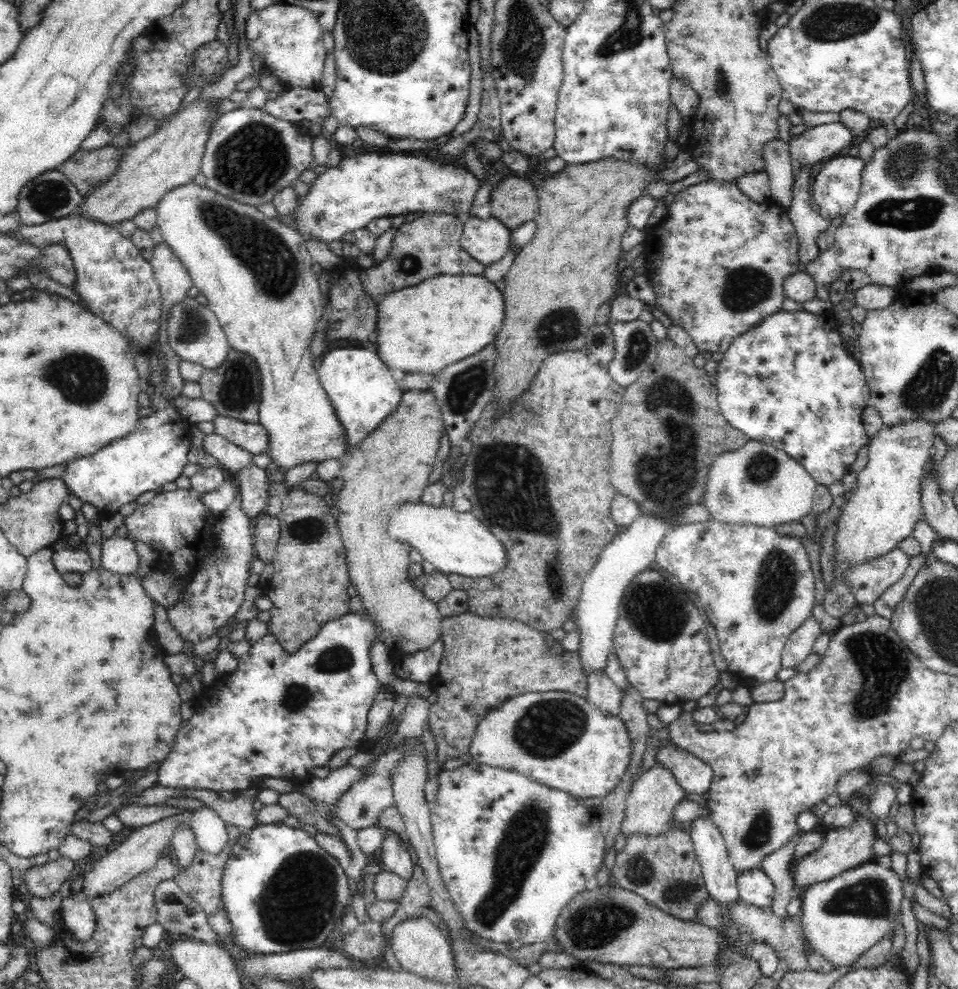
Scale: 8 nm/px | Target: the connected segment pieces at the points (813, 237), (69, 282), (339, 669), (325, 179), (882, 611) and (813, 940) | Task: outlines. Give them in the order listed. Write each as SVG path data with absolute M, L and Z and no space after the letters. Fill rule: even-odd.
M802 168L796 172L796 182L794 182L794 200L792 206L788 208L788 216L794 224L794 230L798 234L798 252L800 252L800 262L810 264L816 260L822 250L818 248L818 236L832 226L832 220L824 220L820 214L816 214L810 206L810 190L808 190L808 176L810 168Z
M56 244L46 246L42 250L44 250L44 254L38 260L34 260L32 264L38 270L44 270L50 276L50 280L56 280L62 286L74 290L74 284L76 284L76 266L74 266L68 250L64 246L56 246Z
M348 612L346 616L340 616L336 620L330 620L328 624L324 624L320 628L320 632L308 640L296 654L288 656L282 648L282 644L278 642L278 638L274 634L264 636L260 642L256 642L250 652L238 660L238 668L232 674L226 674L220 678L220 686L208 686L204 688L196 700L194 700L194 716L188 722L182 722L178 734L176 734L176 742L172 746L172 752L168 754L166 760L162 760L162 766L158 770L158 784L168 786L168 788L192 788L192 790L214 790L216 794L220 792L244 792L248 788L254 786L262 786L262 780L266 776L272 778L284 778L288 782L298 782L298 780L306 780L310 776L310 772L314 768L326 766L328 760L342 748L352 746L352 748L360 748L360 742L364 740L366 728L368 728L368 714L370 708L374 704L376 694L380 692L380 684L378 678L372 670L372 660L370 660L370 648L372 644L380 642L380 626L376 624L376 616L372 616L370 612Z
M358 154L354 158L342 156L342 160L328 168L326 172L318 174L316 180L308 186L308 192L302 196L302 202L294 208L294 230L302 234L306 242L318 240L324 244L342 242L346 234L354 234L364 230L376 218L396 218L402 214L412 212L426 212L426 214L452 214L458 218L468 218L470 208L474 204L474 196L480 182L474 174L466 172L462 162L432 162L426 158L414 158L410 154Z
M924 556L912 558L906 576L904 576L900 582L896 582L892 588L888 588L888 590L878 598L878 602L874 604L874 608L876 608L876 614L878 614L882 620L892 622L892 618L894 618L894 614L896 614L896 608L898 608L900 602L904 600L908 588L910 588L912 582L916 580L916 576L918 576L918 572L922 570L922 564L924 564L924 562L926 562Z
M870 860L828 882L812 884L802 896L802 924L810 946L836 968L850 966L880 940L896 934L902 916L904 886L912 886L906 874L902 880L892 868Z

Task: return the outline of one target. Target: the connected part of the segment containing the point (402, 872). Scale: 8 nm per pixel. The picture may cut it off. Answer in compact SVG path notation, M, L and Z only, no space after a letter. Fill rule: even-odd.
M384 830L384 832L386 832L386 840L382 844L382 858L384 858L386 870L400 876L404 882L412 880L414 864L412 864L412 856L408 854L406 844L400 840L396 832L392 830Z

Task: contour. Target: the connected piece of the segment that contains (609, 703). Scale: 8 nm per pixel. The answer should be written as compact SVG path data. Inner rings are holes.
M592 672L592 676L588 676L586 700L602 714L620 716L622 692L608 680L604 672Z

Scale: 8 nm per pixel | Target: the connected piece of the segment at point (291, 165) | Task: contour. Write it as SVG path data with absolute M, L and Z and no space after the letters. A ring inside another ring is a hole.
M236 108L232 112L222 114L208 130L208 140L204 144L202 174L206 176L206 182L208 182L206 186L228 200L236 200L248 206L270 204L272 198L278 194L278 190L288 188L294 180L298 180L300 172L304 172L308 166L314 168L314 150L312 150L310 132L302 124L280 120L260 108L254 108L254 110Z

